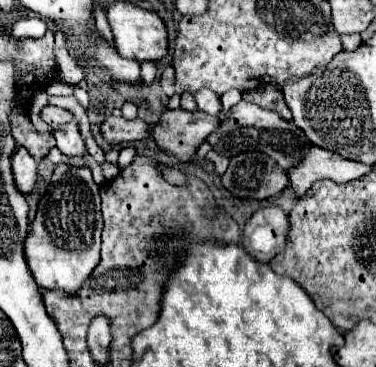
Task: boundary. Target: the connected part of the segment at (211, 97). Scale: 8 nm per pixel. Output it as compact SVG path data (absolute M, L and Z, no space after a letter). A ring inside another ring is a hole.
M201 89L197 95L195 95L195 101L197 101L197 107L209 115L219 115L221 111L221 99L217 93L209 91L209 89Z

